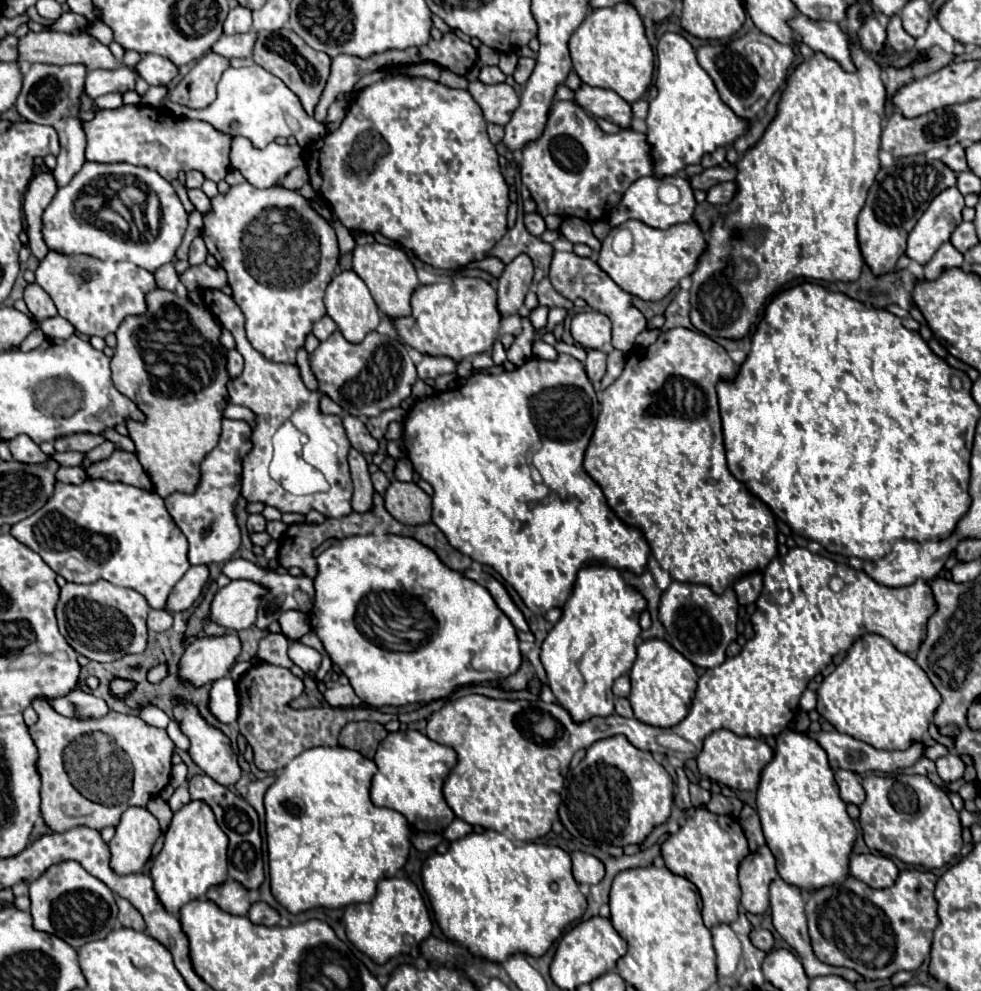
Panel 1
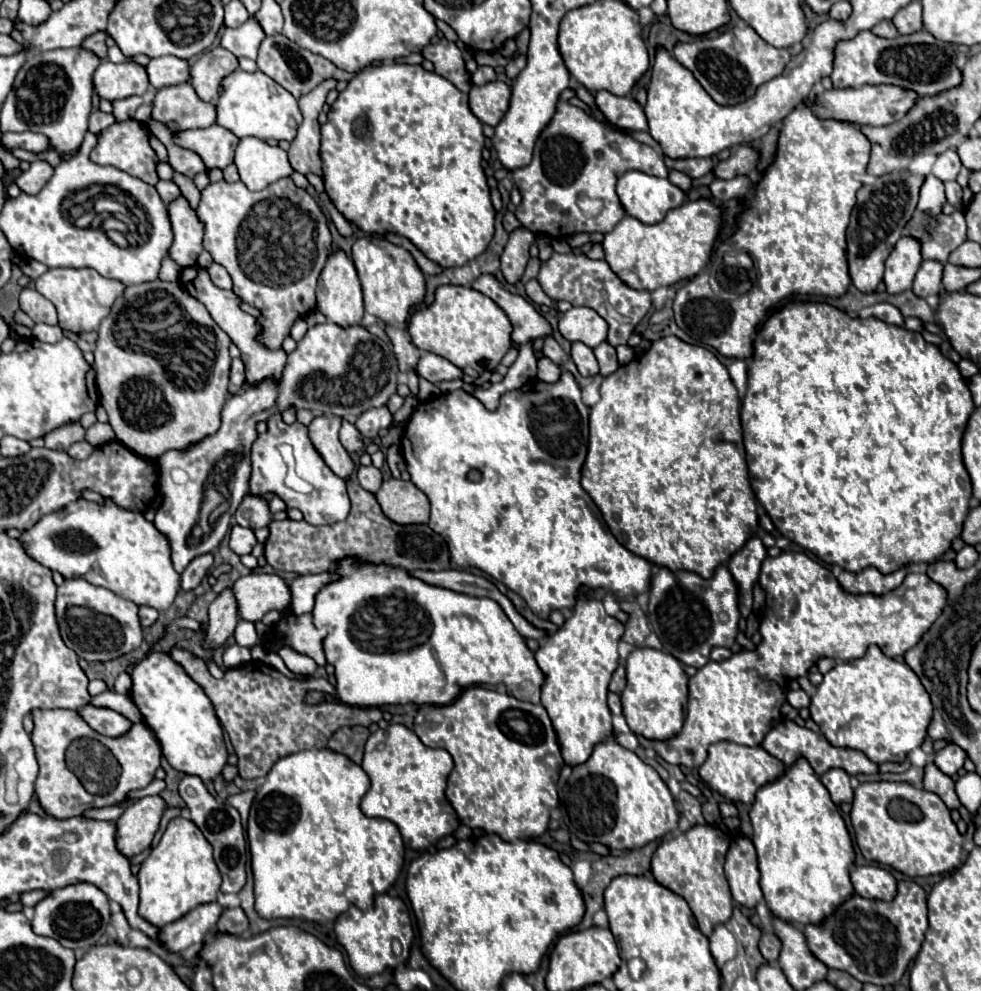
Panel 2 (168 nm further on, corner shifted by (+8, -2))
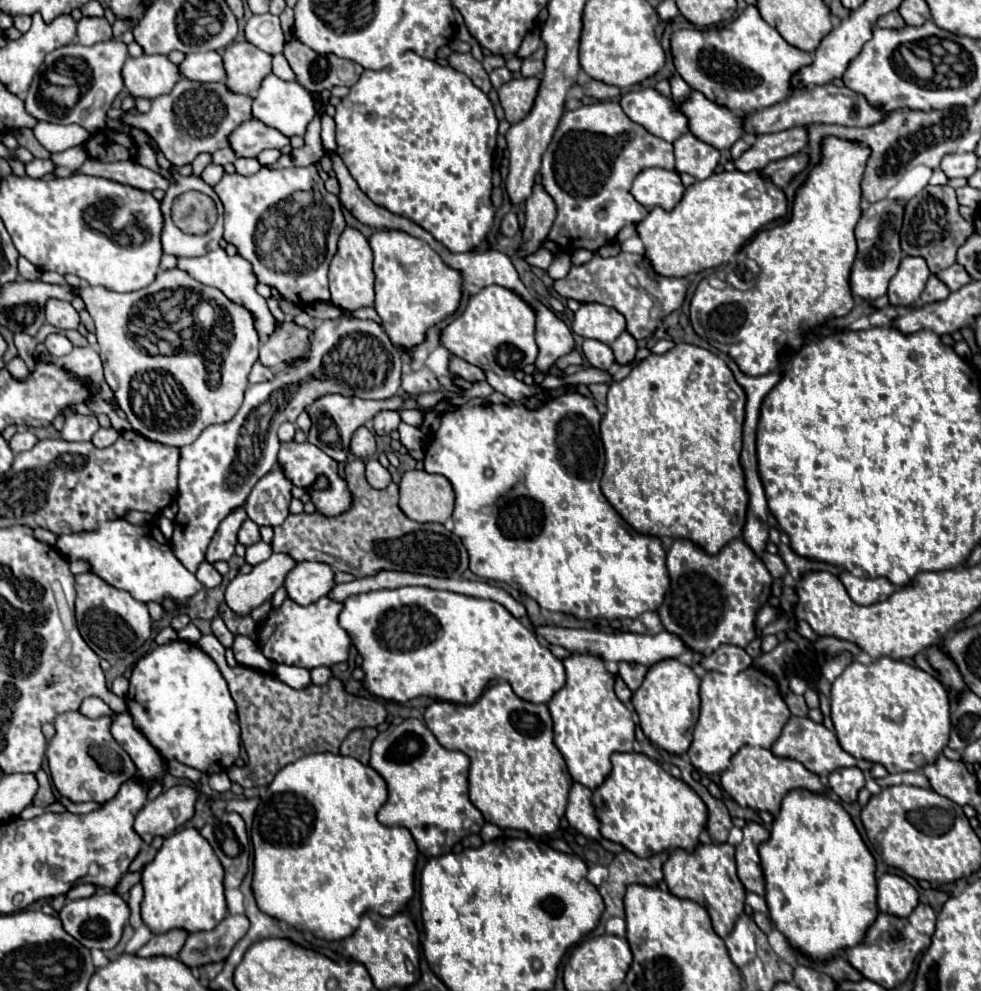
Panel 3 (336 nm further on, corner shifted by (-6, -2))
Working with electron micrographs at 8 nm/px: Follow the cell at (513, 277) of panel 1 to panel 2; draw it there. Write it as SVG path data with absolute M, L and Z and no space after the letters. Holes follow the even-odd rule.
M524 227L514 229L510 233L508 243L504 247L504 253L500 257L500 261L502 261L500 271L502 271L502 275L506 277L508 283L516 283L522 277L524 267L526 267L526 263L530 259L528 249L534 243L534 239L536 239L536 235L532 231L528 231L528 229L524 229Z

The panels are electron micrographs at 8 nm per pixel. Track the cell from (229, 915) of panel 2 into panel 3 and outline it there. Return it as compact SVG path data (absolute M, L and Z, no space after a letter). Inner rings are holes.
M226 915L214 929L192 933L178 957L188 967L224 961L232 947L246 935L248 927L250 921L246 915Z

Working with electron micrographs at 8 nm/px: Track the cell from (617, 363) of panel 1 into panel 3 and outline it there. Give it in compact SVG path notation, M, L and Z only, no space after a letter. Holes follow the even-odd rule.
M624 331L610 347L612 347L612 351L614 351L614 357L616 357L616 363L618 363L618 365L630 363L630 361L636 357L636 349L638 349L634 337L630 337L628 331Z

